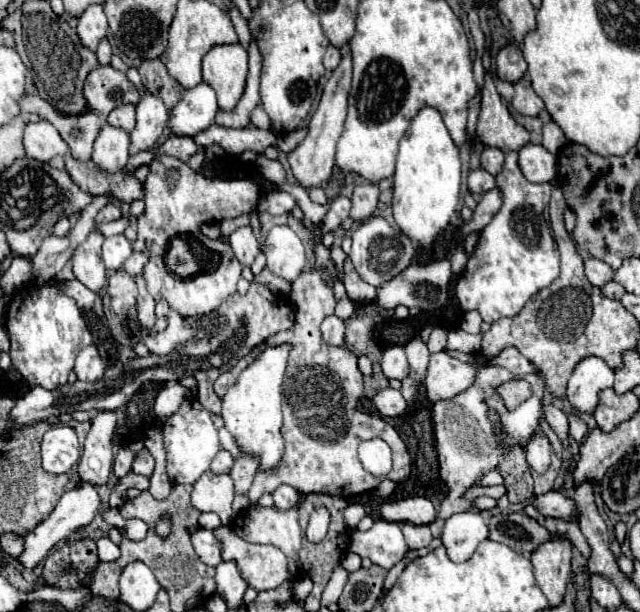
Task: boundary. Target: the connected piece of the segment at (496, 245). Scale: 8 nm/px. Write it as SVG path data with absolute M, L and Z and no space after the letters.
M517 152L505 154L505 166L503 166L501 174L497 176L497 186L503 190L503 196L505 196L503 206L497 212L497 216L493 216L493 220L481 230L479 244L475 246L475 252L469 258L463 274L457 280L457 286L455 286L455 296L457 296L459 308L465 312L477 310L483 316L483 320L487 320L489 324L493 324L505 316L507 318L517 316L517 312L521 312L521 308L531 300L531 296L535 296L541 288L547 288L559 276L557 242L553 238L549 222L543 218L543 210L549 208L551 186L529 182L519 168Z

